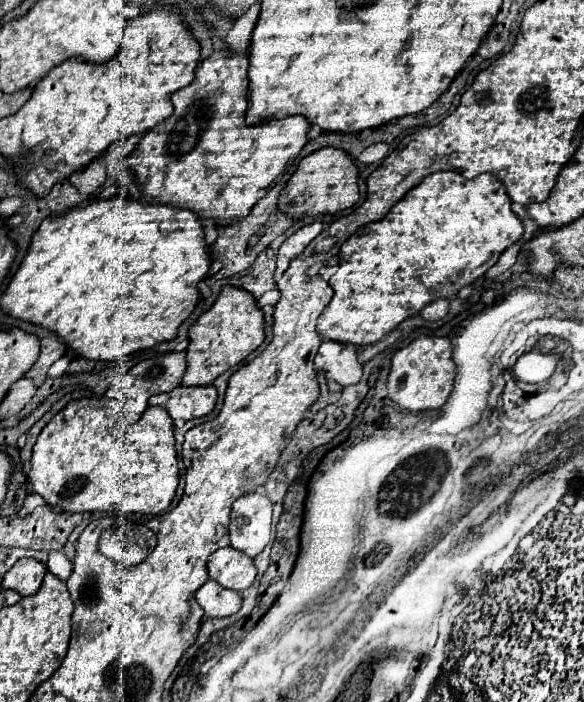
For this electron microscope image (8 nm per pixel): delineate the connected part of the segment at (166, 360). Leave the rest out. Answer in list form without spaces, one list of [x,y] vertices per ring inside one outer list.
[[[178,352],[178,354],[164,354],[164,356],[156,356],[156,358],[148,358],[140,364],[136,364],[132,370],[124,372],[114,388],[112,388],[112,396],[120,402],[120,406],[126,410],[128,420],[136,422],[144,410],[148,408],[148,398],[154,394],[162,394],[162,392],[170,392],[176,386],[182,384],[182,376],[186,372],[186,354]]]

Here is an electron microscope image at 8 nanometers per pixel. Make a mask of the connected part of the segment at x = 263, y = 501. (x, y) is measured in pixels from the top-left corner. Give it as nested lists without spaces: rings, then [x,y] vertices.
[[[254,492],[234,502],[230,516],[230,546],[246,556],[258,556],[270,540],[272,502],[266,494]]]

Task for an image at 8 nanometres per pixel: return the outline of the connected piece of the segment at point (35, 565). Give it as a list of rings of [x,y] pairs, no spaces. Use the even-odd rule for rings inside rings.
[[[20,558],[4,576],[2,588],[14,590],[20,596],[32,596],[40,590],[46,566],[34,558]]]

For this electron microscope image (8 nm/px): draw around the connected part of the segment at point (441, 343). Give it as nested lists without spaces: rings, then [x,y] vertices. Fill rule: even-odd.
[[[420,336],[392,356],[392,368],[388,374],[388,396],[406,410],[438,410],[448,400],[454,384],[452,344],[448,338]]]

